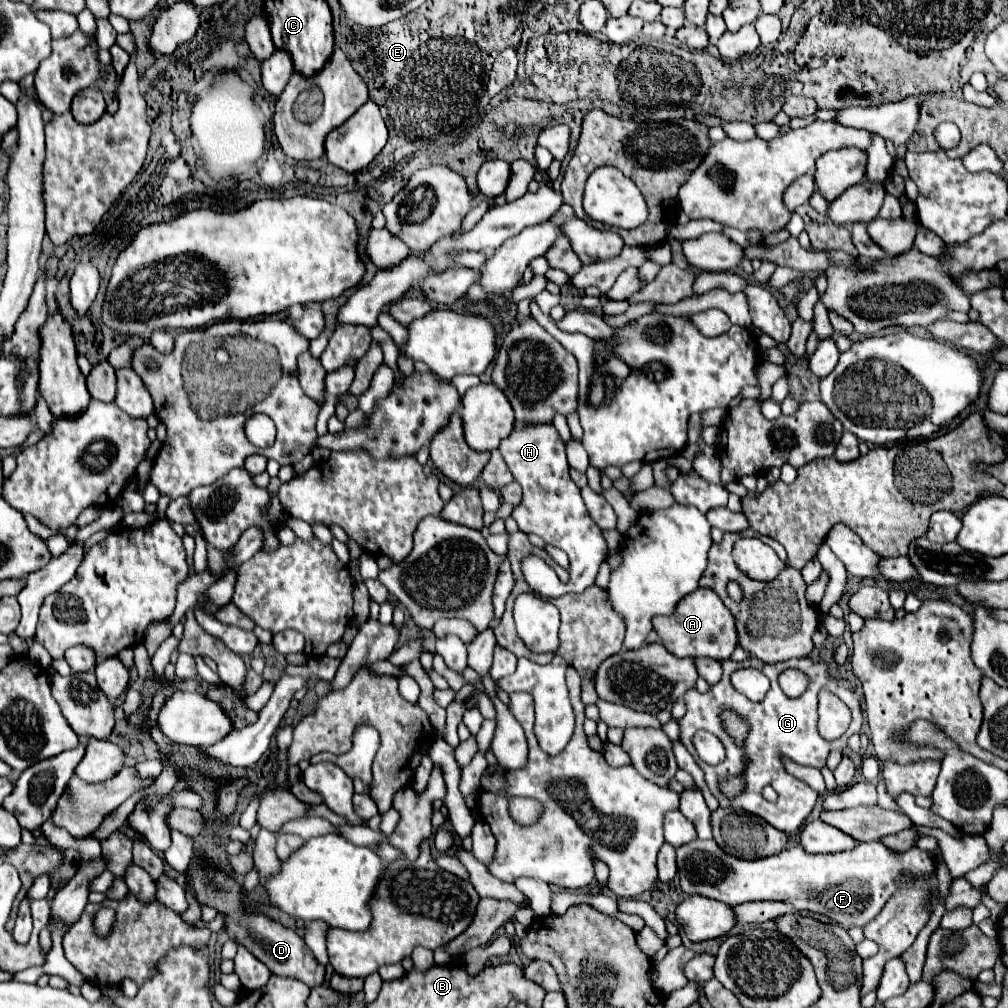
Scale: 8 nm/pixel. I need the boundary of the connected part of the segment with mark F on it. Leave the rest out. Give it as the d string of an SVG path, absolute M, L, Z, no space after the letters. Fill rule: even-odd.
M691 840L677 848L677 866L683 866L681 888L685 894L701 894L729 906L751 900L789 902L795 910L809 910L829 916L843 928L865 926L893 894L897 872L913 872L913 876L933 876L933 860L929 852L911 848L907 862L893 856L881 842L861 842L857 850L839 854L809 854L801 844L779 854L741 860L723 852L715 840Z

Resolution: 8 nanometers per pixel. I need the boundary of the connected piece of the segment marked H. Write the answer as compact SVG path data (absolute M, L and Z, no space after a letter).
M529 424L515 428L505 440L501 440L499 450L513 472L515 480L523 488L523 500L513 510L513 518L521 532L533 532L545 540L545 544L557 546L569 556L571 578L563 592L583 592L595 584L599 566L607 558L607 542L599 526L591 520L579 488L565 472L565 446L553 424Z

